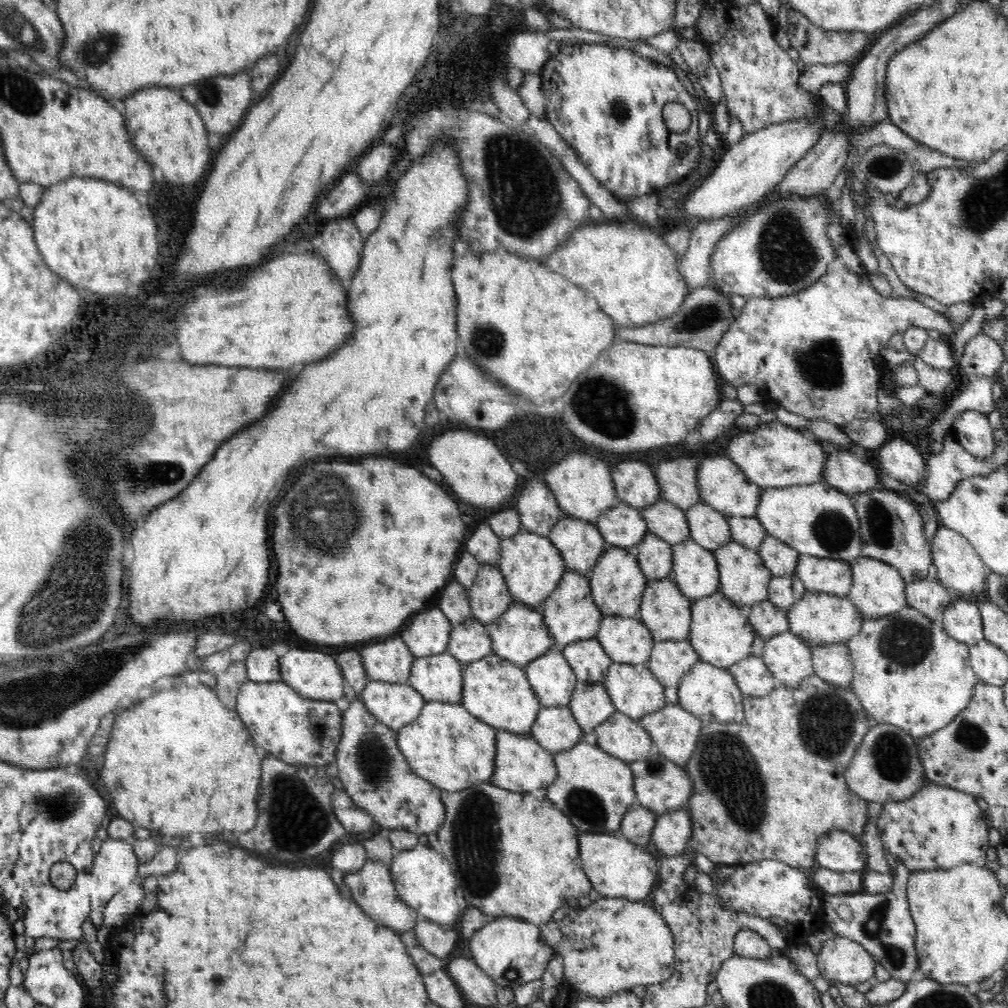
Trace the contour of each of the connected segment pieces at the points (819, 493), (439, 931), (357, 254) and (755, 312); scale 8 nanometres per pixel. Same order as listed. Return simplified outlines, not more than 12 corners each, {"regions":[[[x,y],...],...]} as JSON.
{"regions":[[[824,482],[761,489],[755,517],[800,555],[861,556],[853,498]],[[418,922],[417,941],[444,960],[458,942],[452,926]],[[343,215],[322,230],[318,255],[342,282],[358,270],[363,238]],[[846,267],[749,297],[711,353],[736,388],[840,427],[873,419],[880,356],[952,321]]]}

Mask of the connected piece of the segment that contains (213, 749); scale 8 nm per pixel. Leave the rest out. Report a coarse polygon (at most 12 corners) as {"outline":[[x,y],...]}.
{"outline":[[213,687],[118,714],[99,771],[167,840],[254,828],[255,742]]}

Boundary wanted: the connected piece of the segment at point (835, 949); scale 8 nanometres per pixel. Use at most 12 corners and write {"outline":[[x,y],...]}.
{"outline":[[836,935],[816,954],[820,976],[849,987],[874,981],[876,961]]}

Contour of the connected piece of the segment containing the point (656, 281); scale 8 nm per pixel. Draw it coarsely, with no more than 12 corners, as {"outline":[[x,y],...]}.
{"outline":[[590,222],[547,258],[616,327],[689,290],[650,226]]}

